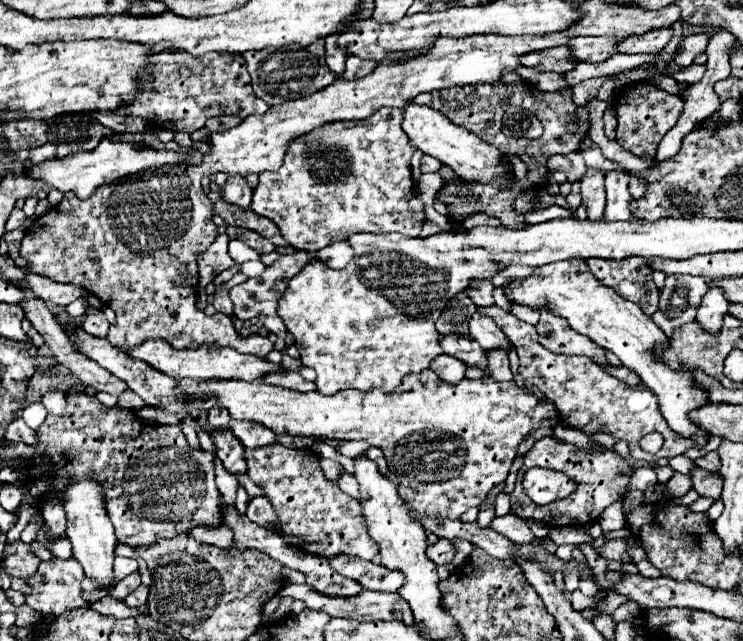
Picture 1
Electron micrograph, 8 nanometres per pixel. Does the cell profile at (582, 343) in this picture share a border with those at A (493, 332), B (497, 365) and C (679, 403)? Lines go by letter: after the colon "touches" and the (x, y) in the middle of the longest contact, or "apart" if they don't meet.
A: apart
B: apart
C: touches (573, 328)

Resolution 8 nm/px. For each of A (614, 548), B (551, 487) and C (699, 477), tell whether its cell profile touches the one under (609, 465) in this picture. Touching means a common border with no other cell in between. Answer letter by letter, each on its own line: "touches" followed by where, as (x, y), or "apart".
A: apart
B: touches (552, 470)
C: apart

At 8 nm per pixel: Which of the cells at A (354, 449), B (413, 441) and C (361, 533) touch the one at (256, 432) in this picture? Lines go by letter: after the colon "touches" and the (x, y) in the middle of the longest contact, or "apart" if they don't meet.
A: apart
B: touches (256, 423)
C: touches (261, 446)

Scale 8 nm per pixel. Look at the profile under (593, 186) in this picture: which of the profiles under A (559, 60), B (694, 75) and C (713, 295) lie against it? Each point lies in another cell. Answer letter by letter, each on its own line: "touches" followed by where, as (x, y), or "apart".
A: apart
B: apart
C: apart

